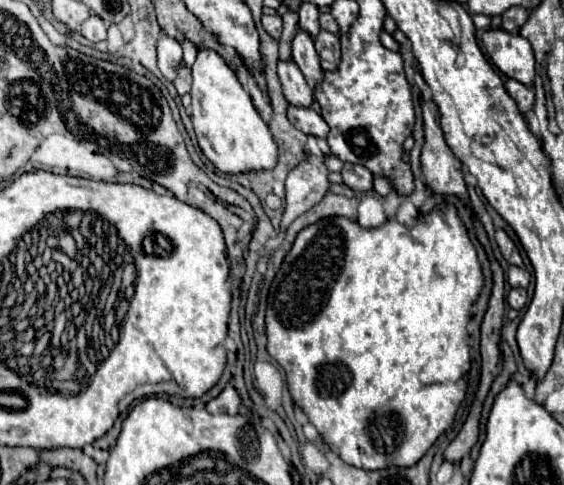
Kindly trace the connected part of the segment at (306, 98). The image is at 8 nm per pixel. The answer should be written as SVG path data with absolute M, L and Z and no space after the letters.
M279 61L277 73L279 73L281 85L283 85L285 99L287 99L293 107L311 107L311 103L315 101L315 95L313 95L313 91L307 87L305 77L301 75L299 67L297 67L293 61L289 61L289 63Z

